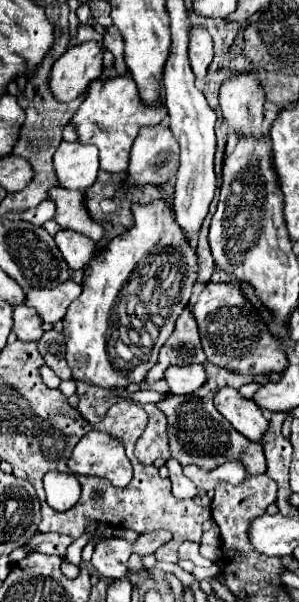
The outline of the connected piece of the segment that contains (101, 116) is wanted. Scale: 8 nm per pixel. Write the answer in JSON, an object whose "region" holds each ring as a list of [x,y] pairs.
{"region":[[[130,74],[112,76],[108,80],[94,80],[86,92],[86,100],[80,104],[70,124],[78,132],[78,140],[82,144],[94,144],[100,150],[100,168],[110,174],[120,174],[128,166],[128,154],[132,142],[144,126],[156,126],[166,118],[166,110],[162,106],[148,108],[140,102],[138,90]]]}

